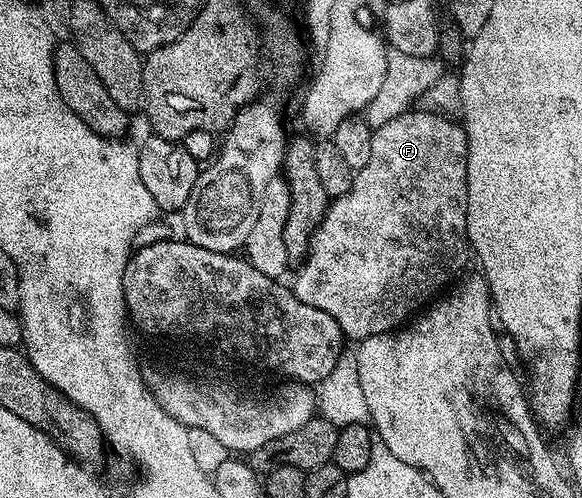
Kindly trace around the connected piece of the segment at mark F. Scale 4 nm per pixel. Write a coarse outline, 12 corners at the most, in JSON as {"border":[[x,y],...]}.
{"border":[[372,130],[295,296],[394,331],[469,259],[466,130]]}

